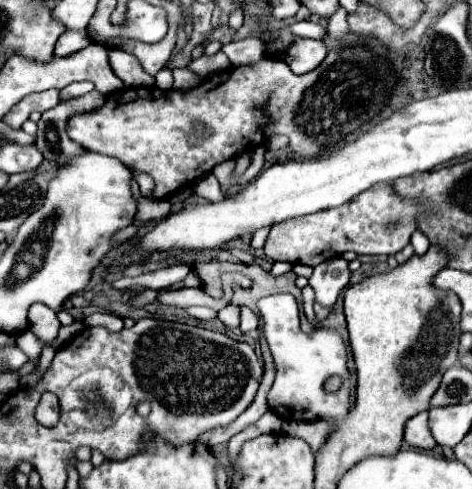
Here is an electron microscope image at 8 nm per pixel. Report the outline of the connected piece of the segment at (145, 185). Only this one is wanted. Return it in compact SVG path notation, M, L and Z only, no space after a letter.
M137 171L133 173L133 177L135 177L135 181L139 183L139 187L141 187L141 193L149 197L155 186L153 179L149 177L149 175L145 175L145 173L137 173Z

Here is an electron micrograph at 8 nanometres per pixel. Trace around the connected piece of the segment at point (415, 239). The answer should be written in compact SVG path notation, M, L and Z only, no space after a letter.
M415 231L411 237L411 245L415 247L415 255L423 255L429 249L429 239L421 231Z

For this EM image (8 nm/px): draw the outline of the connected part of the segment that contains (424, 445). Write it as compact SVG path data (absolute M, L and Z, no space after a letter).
M421 411L407 421L405 441L411 447L419 447L419 449L433 449L437 445L433 441L433 435L429 433L429 411Z

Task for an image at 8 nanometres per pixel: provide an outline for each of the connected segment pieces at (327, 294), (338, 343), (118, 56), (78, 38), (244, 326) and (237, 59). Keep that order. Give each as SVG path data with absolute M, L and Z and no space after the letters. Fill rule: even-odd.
M331 257L317 267L313 267L313 275L309 285L315 289L315 301L323 307L333 307L341 289L349 283L349 267L343 257Z
M269 295L263 297L259 303L259 313L263 321L263 335L269 343L269 349L275 359L275 383L267 395L269 407L279 413L279 405L289 409L289 415L295 413L299 417L309 419L323 419L329 417L345 417L351 409L349 403L349 371L347 371L347 349L341 335L335 329L319 327L313 335L307 335L299 329L299 311L297 301L293 295ZM329 377L341 377L341 387L333 393L325 391L325 381Z
M109 49L109 65L113 73L121 77L125 87L149 87L155 83L155 79L141 69L137 57L125 53L123 49Z
M67 30L58 38L54 47L54 55L58 57L71 55L87 47L91 43L91 40L87 39L87 32Z
M241 307L241 325L239 325L239 329L241 329L243 333L255 331L255 329L257 329L257 323L259 323L259 317L257 317L251 309Z
M245 39L245 41L232 41L223 46L223 53L231 59L233 65L251 65L263 59L265 41L261 39Z

